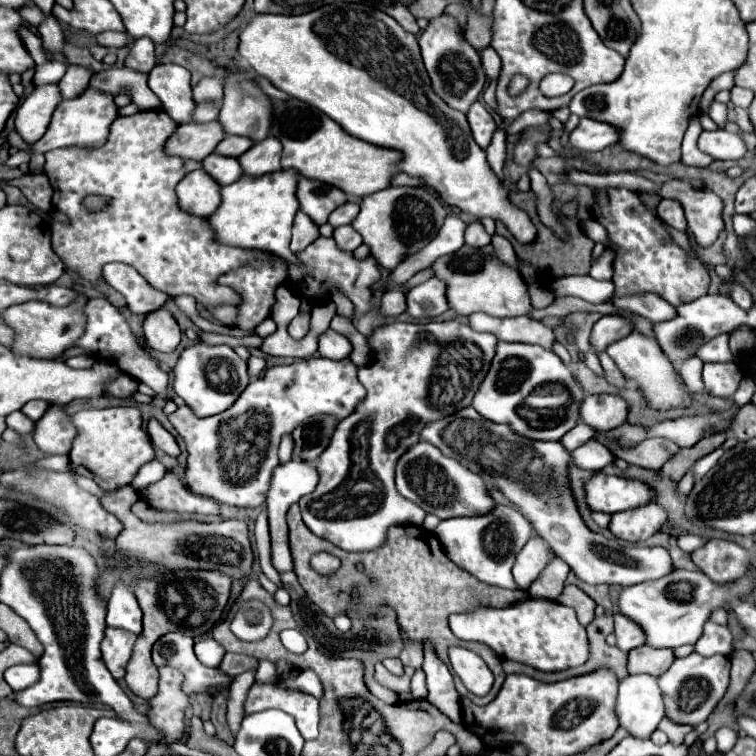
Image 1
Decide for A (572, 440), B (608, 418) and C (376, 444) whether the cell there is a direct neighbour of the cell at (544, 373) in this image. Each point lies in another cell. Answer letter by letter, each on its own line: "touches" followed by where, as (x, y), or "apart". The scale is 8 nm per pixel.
A: touches (568, 430)
B: touches (581, 408)
C: touches (485, 374)

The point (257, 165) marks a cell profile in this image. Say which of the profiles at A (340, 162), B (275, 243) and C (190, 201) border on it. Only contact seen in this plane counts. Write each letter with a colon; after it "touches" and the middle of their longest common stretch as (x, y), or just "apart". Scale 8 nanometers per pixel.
A: touches (281, 148)
B: touches (262, 174)
C: apart

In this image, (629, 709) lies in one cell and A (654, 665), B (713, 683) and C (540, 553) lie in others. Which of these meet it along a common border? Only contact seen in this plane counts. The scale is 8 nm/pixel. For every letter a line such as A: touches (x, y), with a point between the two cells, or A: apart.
A: touches (644, 673)
B: touches (662, 696)
C: apart

